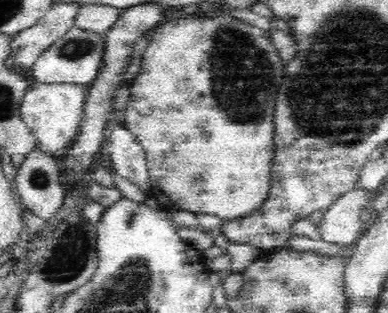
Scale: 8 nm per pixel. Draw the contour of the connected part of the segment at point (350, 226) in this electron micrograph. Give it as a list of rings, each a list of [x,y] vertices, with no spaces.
[[[348,190],[323,212],[321,223],[318,227],[315,226],[319,239],[331,244],[352,247],[363,234],[360,218],[363,210],[369,211],[370,201],[371,196],[367,191]]]

